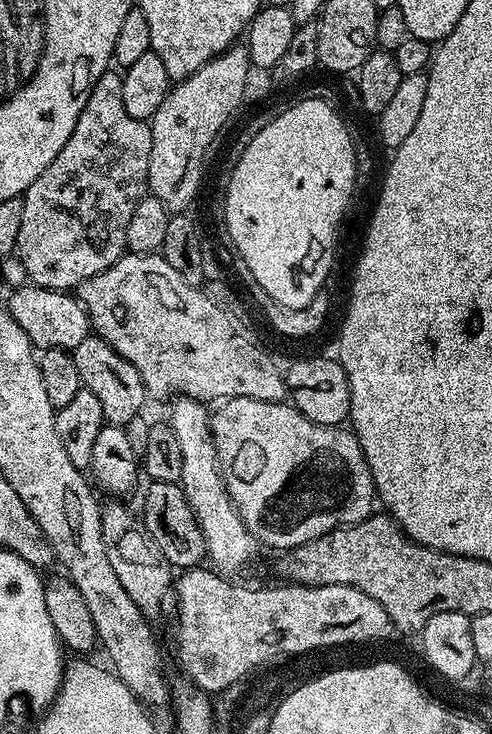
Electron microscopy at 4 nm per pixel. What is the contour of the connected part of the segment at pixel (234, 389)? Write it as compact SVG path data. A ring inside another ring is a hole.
M125 254L120 257L118 262L114 262L114 266L110 266L106 270L102 270L102 274L94 274L94 278L86 278L86 282L82 282L78 289L78 299L84 305L88 312L88 319L91 327L94 329L95 335L101 336L107 344L118 354L122 354L122 358L126 358L126 362L130 362L130 366L134 366L134 370L138 370L138 374L144 383L145 393L152 398L187 398L189 400L198 400L201 402L209 402L208 400L216 400L215 402L223 402L225 400L233 400L235 396L245 396L246 398L258 398L266 402L274 402L275 400L283 401L286 396L286 376L266 353L263 352L261 345L246 336L239 326L232 321L229 314L226 314L218 305L211 300L207 292L201 290L195 284L188 284L186 278L182 278L182 274L178 274L178 270L174 270L174 266L170 266L170 262L164 260L160 254Z

